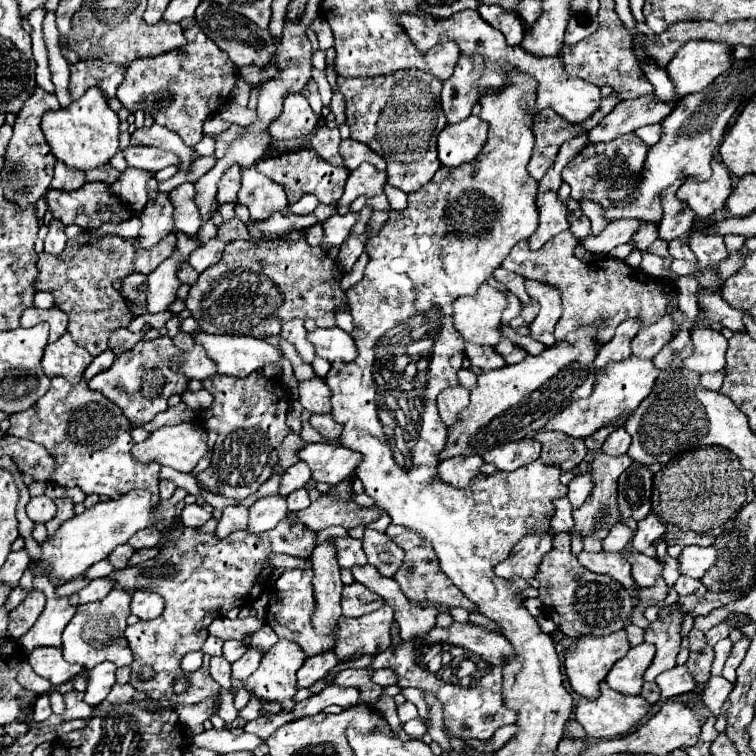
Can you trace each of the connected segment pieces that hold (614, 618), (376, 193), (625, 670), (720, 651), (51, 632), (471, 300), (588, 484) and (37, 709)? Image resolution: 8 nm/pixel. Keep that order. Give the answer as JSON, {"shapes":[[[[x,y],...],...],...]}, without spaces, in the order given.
{"shapes":[[[[567,532],[555,534],[553,550],[545,556],[545,560],[537,566],[539,580],[539,600],[545,606],[545,616],[549,616],[557,630],[561,630],[569,638],[581,636],[603,636],[625,628],[631,612],[633,598],[629,590],[617,584],[609,576],[595,574],[579,564],[579,560],[571,554],[571,538]]],[[[361,164],[357,170],[353,170],[345,182],[343,196],[339,200],[339,206],[349,206],[355,198],[365,196],[367,206],[373,210],[389,210],[387,196],[383,192],[383,184],[387,180],[385,172],[377,172],[371,164]]],[[[643,642],[639,646],[633,646],[625,654],[625,658],[621,658],[611,668],[605,682],[621,694],[639,694],[641,686],[643,686],[643,674],[649,668],[649,664],[653,662],[653,656],[655,656],[653,644]]],[[[729,638],[719,640],[715,644],[715,662],[713,662],[713,670],[711,670],[713,676],[721,676],[721,668],[725,666],[725,660],[729,658],[729,648],[731,646],[733,646],[733,642]]],[[[49,598],[45,610],[37,622],[19,638],[19,646],[25,654],[33,652],[39,646],[61,646],[61,634],[77,608],[69,606],[69,598]]],[[[483,284],[477,296],[461,296],[453,302],[453,326],[465,342],[481,346],[497,346],[501,334],[497,324],[505,310],[505,294]]],[[[589,472],[581,474],[581,476],[575,476],[569,482],[569,492],[567,492],[567,498],[571,500],[573,508],[579,508],[587,500],[591,490],[593,490],[593,480],[589,480]]],[[[41,694],[37,696],[35,704],[33,704],[33,720],[41,722],[41,720],[47,720],[51,716],[51,706],[49,706],[49,694]]]]}

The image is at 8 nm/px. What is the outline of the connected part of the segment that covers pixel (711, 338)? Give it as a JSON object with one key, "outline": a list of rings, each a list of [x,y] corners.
{"outline":[[[697,322],[691,330],[693,340],[693,356],[685,360],[685,368],[705,374],[717,372],[725,368],[725,352],[727,352],[727,338],[721,332],[715,332],[709,324]]]}

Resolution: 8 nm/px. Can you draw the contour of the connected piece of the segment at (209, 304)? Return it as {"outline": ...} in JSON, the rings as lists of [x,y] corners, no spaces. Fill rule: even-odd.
{"outline":[[[235,240],[225,246],[219,264],[199,274],[185,298],[185,306],[199,322],[201,330],[209,334],[235,334],[265,340],[269,336],[279,336],[281,326],[291,318],[311,318],[319,328],[333,328],[335,310],[347,304],[347,296],[339,288],[341,276],[337,262],[305,240],[261,244]]]}

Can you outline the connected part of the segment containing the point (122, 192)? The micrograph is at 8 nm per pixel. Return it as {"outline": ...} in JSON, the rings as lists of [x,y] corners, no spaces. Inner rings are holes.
{"outline":[[[127,168],[111,188],[123,206],[133,208],[133,212],[139,214],[145,208],[145,204],[149,202],[147,182],[151,178],[153,176],[149,172],[143,172],[137,168]]]}

